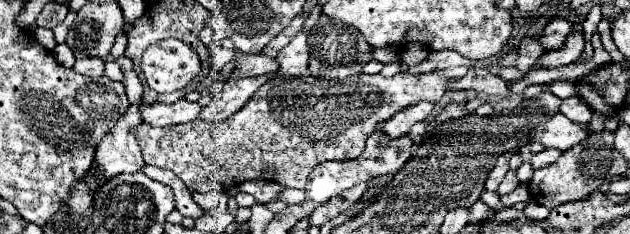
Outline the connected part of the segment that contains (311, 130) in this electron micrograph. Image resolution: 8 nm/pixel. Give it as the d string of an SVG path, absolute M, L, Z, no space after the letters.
M465 66L445 68L439 72L429 72L421 76L397 74L393 78L383 78L381 74L359 74L347 80L315 80L303 76L299 80L273 78L261 86L253 98L235 114L223 122L187 122L177 126L149 126L141 122L135 130L137 144L143 152L147 164L167 168L175 172L191 192L213 192L239 186L245 180L267 180L289 188L305 188L311 170L325 160L353 160L359 158L365 140L373 134L373 128L381 120L389 120L399 108L417 104L421 100L439 102L447 92L447 82L465 76Z

